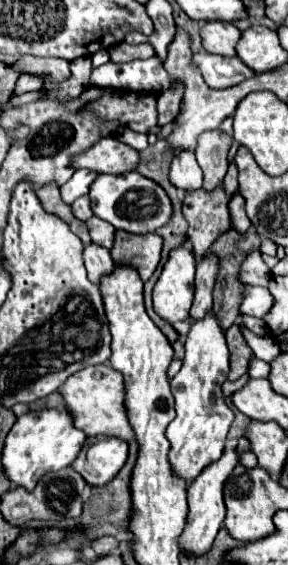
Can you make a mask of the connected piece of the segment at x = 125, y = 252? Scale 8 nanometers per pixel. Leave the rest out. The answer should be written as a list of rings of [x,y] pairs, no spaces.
[[[116,230],[116,242],[112,252],[112,260],[116,264],[130,264],[138,270],[140,278],[146,282],[160,262],[162,238],[158,234],[128,234],[124,230]]]

